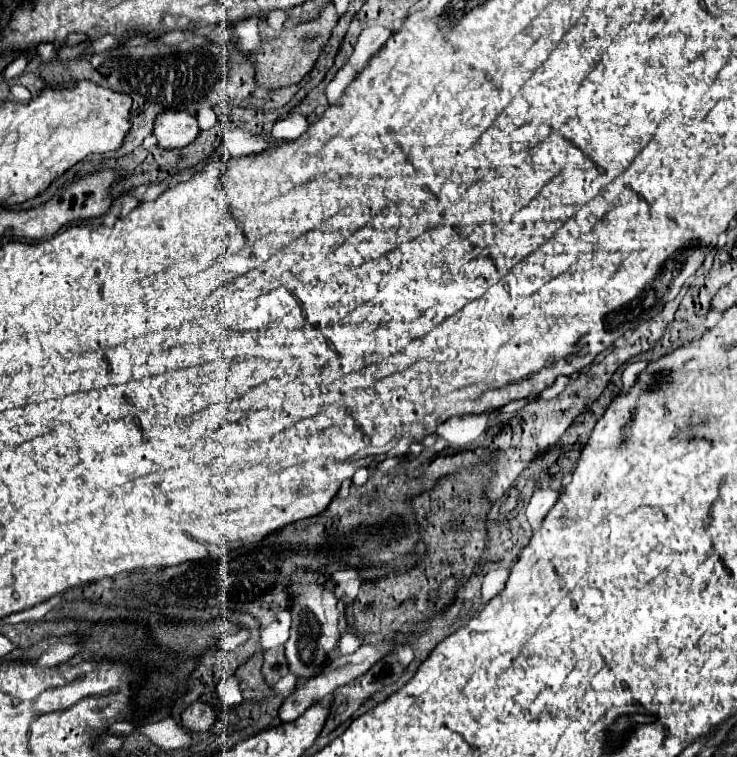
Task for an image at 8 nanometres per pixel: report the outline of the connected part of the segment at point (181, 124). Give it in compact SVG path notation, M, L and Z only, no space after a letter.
M169 111L157 117L153 135L163 149L183 149L197 139L199 125L191 113Z

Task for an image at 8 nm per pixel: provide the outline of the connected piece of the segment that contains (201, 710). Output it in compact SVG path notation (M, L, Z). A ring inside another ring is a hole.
M195 701L191 703L183 713L181 713L181 725L187 729L187 731L209 731L213 725L217 723L217 715L213 711L211 705L207 703L201 703L201 701Z

